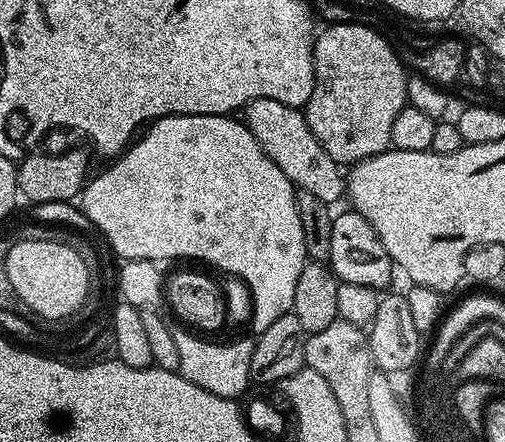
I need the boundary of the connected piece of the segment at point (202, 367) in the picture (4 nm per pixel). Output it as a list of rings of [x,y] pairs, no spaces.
[[[187,326],[172,327],[174,341],[178,344],[179,374],[186,381],[198,385],[198,389],[206,389],[206,393],[214,393],[218,397],[239,400],[240,394],[253,382],[250,373],[250,357],[254,353],[254,342],[249,339],[236,339],[233,343],[215,343],[215,338],[201,337],[193,333]]]

